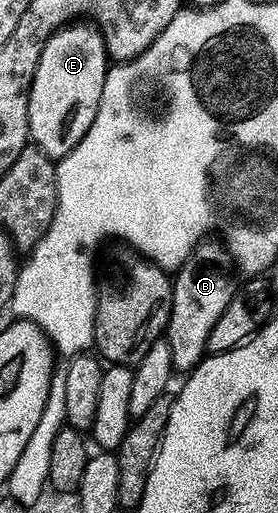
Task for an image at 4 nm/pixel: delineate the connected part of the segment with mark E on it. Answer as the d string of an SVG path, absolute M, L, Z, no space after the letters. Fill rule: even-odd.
M71 23L57 29L44 43L28 99L30 141L52 159L61 159L84 139L104 91L108 54L102 33L90 23Z

